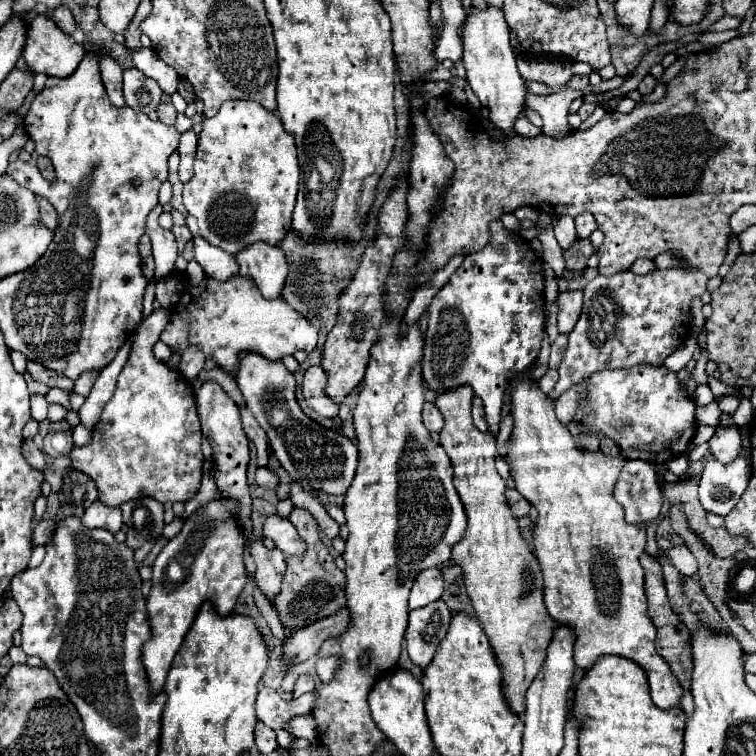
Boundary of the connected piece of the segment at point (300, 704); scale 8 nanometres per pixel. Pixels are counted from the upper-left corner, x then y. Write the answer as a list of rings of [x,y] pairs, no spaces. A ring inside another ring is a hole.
[[[261,686],[257,702],[255,702],[255,712],[257,712],[257,718],[263,724],[267,724],[269,728],[275,730],[279,746],[287,749],[290,745],[291,737],[287,731],[283,730],[283,724],[291,716],[311,713],[316,699],[317,695],[312,691],[303,694],[295,702],[293,700],[283,700],[281,694],[275,688]]]

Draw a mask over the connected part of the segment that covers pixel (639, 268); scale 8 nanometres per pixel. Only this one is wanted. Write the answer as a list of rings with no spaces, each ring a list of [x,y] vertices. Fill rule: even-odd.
[[[639,258],[631,264],[631,272],[635,272],[635,274],[647,274],[651,270],[655,270],[655,264],[649,258]]]

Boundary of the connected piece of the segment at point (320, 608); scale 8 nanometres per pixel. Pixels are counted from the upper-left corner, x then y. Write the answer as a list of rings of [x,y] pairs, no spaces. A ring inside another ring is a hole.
[[[295,506],[289,520],[291,520],[291,524],[295,524],[295,528],[303,536],[303,540],[307,540],[307,556],[287,558],[287,574],[283,580],[283,590],[279,592],[279,596],[275,600],[275,608],[281,618],[281,624],[287,630],[297,630],[301,626],[307,626],[315,620],[327,618],[327,616],[343,610],[347,604],[347,598],[345,598],[345,572],[341,572],[335,566],[335,560],[329,554],[327,546],[323,546],[319,542],[317,520],[313,518],[313,514],[307,508]]]

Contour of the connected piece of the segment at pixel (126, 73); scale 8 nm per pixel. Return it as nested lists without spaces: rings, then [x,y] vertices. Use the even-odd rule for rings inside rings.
[[[129,68],[123,70],[123,96],[125,104],[135,112],[151,114],[157,110],[163,92],[153,78],[145,76],[137,68]]]

